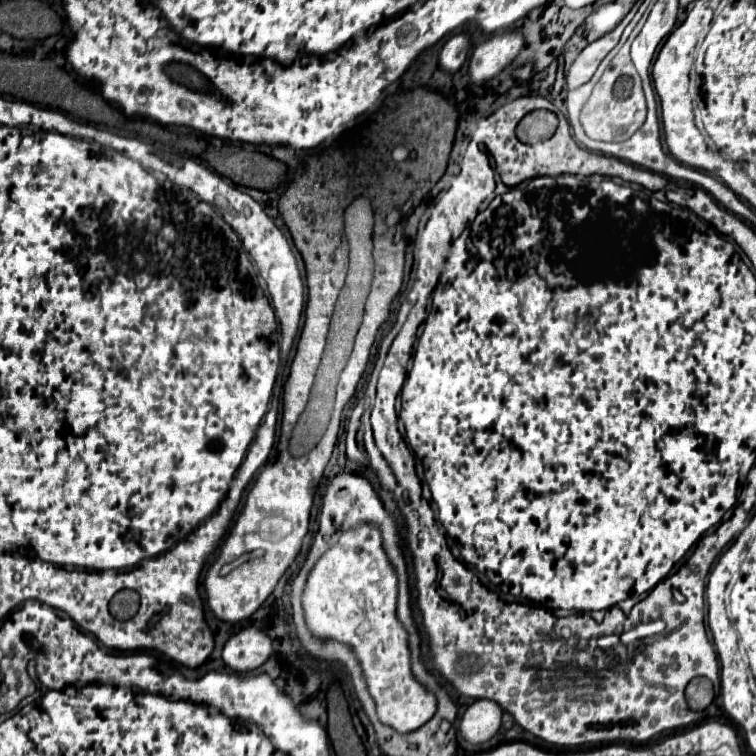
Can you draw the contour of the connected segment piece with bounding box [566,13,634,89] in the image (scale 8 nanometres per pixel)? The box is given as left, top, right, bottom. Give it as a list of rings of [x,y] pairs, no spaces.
[[[628,13],[610,33],[602,35],[602,37],[596,39],[594,43],[590,43],[590,45],[576,57],[576,61],[572,63],[572,67],[570,67],[570,71],[568,71],[568,77],[566,77],[568,89],[576,89],[576,87],[580,87],[580,85],[584,85],[584,83],[590,81],[590,77],[596,73],[600,61],[602,61],[602,59],[616,47],[616,43],[620,41],[620,35],[622,35],[624,27],[630,23],[632,15],[634,15],[634,13]]]

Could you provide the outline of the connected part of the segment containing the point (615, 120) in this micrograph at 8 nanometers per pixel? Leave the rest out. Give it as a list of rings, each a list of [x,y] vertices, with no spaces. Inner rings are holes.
[[[626,41],[618,51],[618,55],[610,61],[600,81],[596,83],[590,99],[586,101],[580,113],[580,123],[590,139],[624,141],[630,139],[642,127],[644,119],[646,119],[646,99],[642,91],[642,81],[630,61],[630,41]]]

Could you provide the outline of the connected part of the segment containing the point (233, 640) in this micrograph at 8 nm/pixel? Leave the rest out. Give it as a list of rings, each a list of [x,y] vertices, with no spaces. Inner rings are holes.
[[[246,627],[228,639],[222,651],[222,659],[232,671],[248,673],[258,669],[270,657],[270,653],[270,637],[256,627]]]

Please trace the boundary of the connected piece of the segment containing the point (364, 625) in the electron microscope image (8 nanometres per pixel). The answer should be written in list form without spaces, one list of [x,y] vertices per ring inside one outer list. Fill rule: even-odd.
[[[356,525],[342,533],[336,545],[332,545],[310,569],[306,587],[302,593],[304,621],[312,637],[320,641],[338,641],[350,647],[356,653],[356,659],[362,665],[362,677],[370,691],[370,697],[376,703],[378,719],[384,725],[390,725],[394,731],[406,735],[414,729],[420,729],[430,717],[434,717],[438,699],[432,691],[428,691],[412,673],[410,665],[410,643],[404,625],[400,625],[396,617],[396,597],[398,597],[398,577],[394,565],[382,545],[382,535],[378,525]]]

